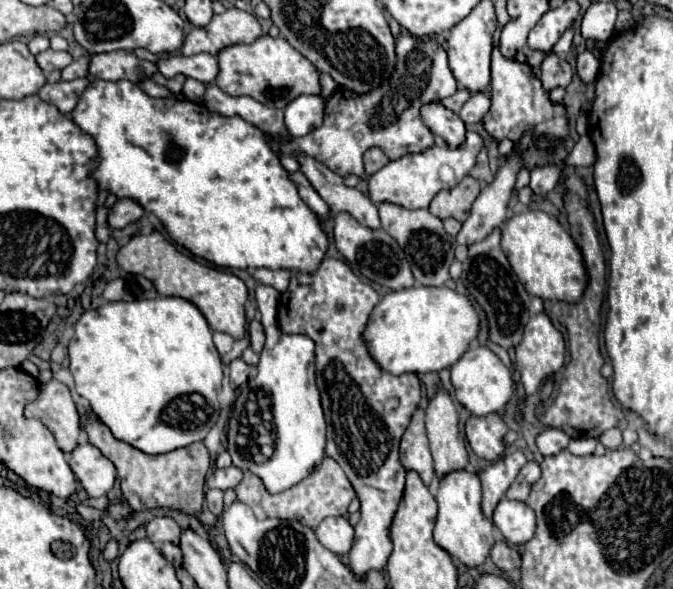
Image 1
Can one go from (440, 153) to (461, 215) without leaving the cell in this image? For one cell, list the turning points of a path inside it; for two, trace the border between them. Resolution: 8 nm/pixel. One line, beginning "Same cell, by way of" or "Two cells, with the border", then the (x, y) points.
Two cells, with the border (429, 209), (431, 200), (441, 190), (455, 188), (459, 182), (463, 181), (463, 178), (470, 175)

